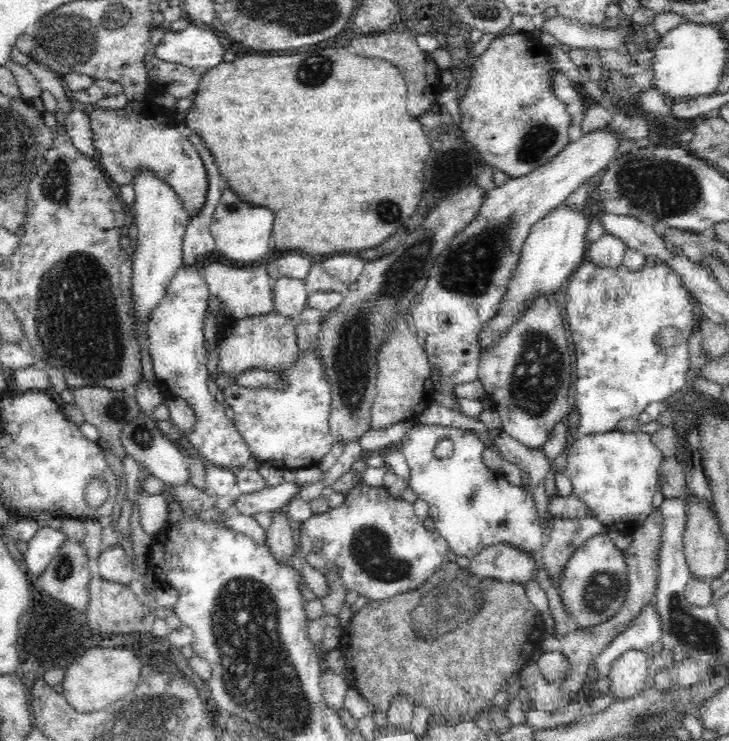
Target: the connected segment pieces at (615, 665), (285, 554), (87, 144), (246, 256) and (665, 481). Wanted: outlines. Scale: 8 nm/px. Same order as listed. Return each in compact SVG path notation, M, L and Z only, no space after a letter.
M627 650L612 663L607 676L609 694L613 700L632 698L648 686L651 660L645 650Z
M280 511L273 512L271 526L266 530L265 545L277 562L289 566L288 558L298 549L292 537L293 523Z
M73 102L72 105L74 110L70 111L69 115L65 115L65 132L80 152L96 160L92 115L85 113L84 108L76 103Z
M228 186L224 188L220 200L215 207L211 219L210 230L215 239L215 250L222 250L222 254L232 262L256 262L264 258L271 248L272 224L274 212L266 208L252 208L248 202L240 200Z
M665 457L658 469L660 492L665 498L685 500L689 493L688 482L682 463L671 457Z

